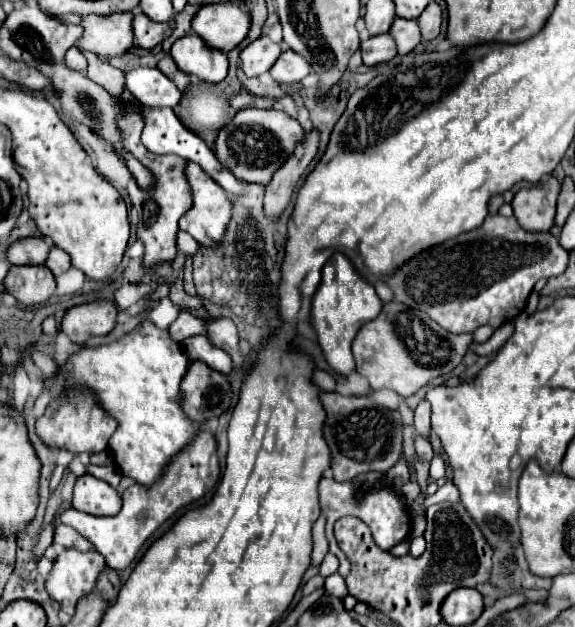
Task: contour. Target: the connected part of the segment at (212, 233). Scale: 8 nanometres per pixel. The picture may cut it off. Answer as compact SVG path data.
M188 162L184 174L192 190L194 208L186 212L182 224L190 228L194 222L194 238L198 244L218 246L232 218L232 202L228 194L200 170L200 166Z

